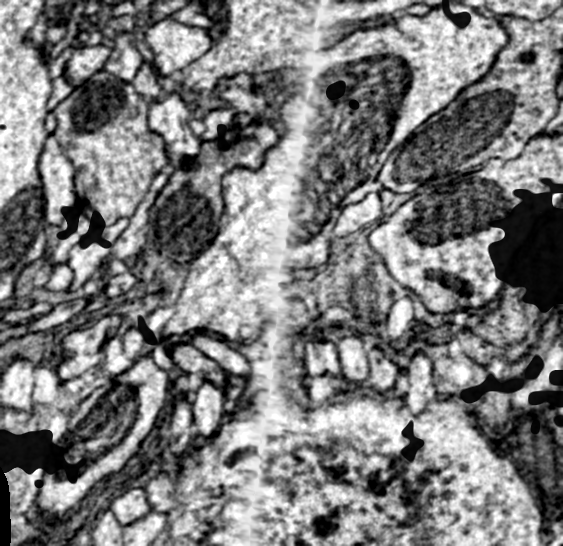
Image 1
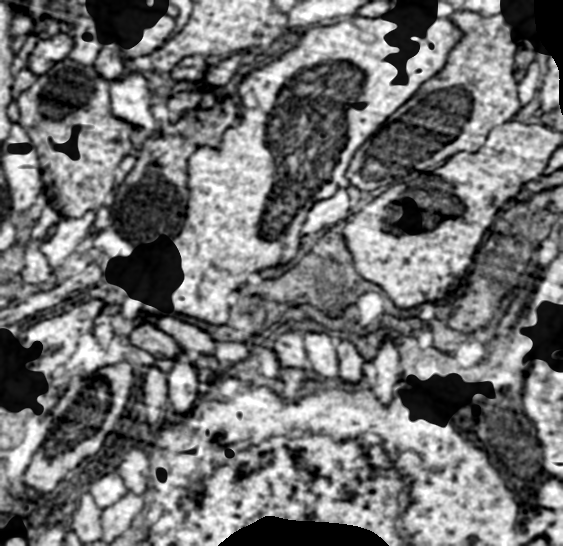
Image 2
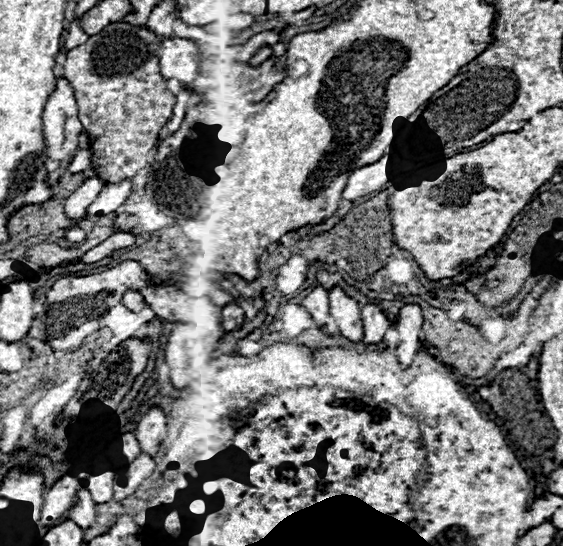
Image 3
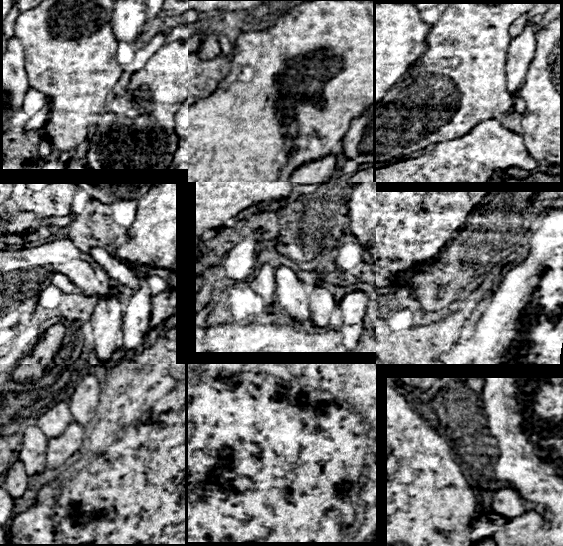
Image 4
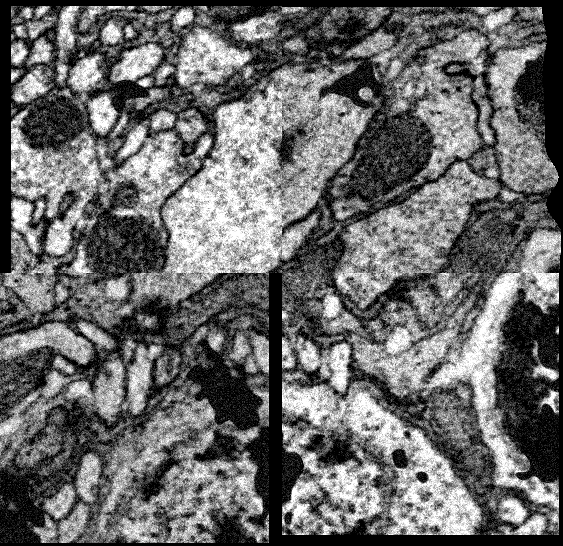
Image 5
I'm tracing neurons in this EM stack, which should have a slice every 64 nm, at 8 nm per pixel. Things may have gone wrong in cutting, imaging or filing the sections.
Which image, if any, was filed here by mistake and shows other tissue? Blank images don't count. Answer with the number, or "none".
none

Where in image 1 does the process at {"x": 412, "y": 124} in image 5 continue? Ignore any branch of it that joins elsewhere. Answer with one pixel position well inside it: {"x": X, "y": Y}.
{"x": 494, "y": 119}

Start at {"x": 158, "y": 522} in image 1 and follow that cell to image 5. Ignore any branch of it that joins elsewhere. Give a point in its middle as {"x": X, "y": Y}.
{"x": 75, "y": 525}

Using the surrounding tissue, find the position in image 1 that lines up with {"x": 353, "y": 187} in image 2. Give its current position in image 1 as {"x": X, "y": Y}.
{"x": 388, "y": 185}

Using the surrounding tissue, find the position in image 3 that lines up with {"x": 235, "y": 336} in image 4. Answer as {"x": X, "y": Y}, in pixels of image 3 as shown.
{"x": 287, "y": 346}

